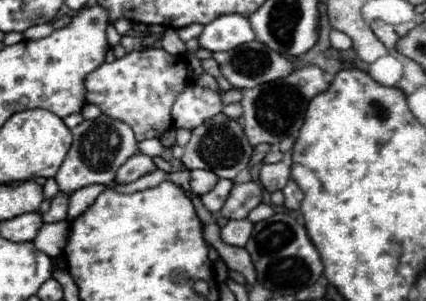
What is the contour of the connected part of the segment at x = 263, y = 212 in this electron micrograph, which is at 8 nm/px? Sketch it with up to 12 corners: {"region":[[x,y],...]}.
{"region":[[267,203],[257,205],[249,213],[249,221],[269,219],[275,211]]}

